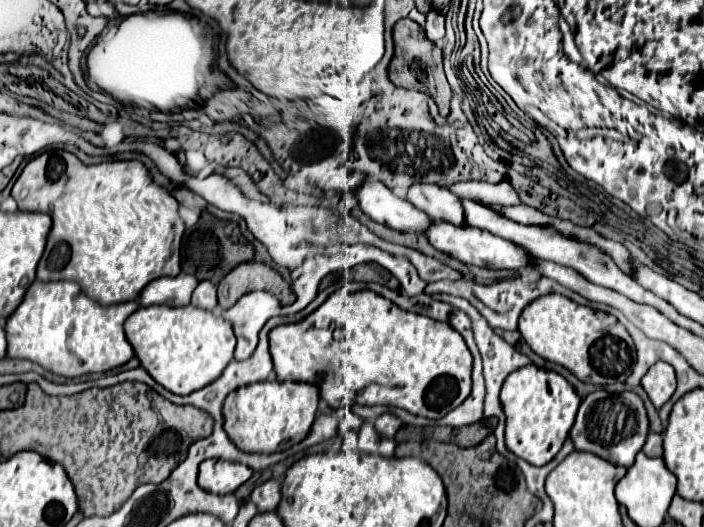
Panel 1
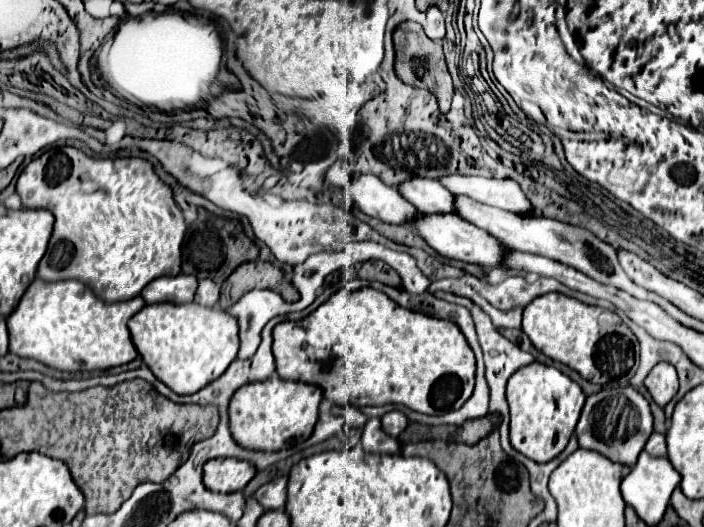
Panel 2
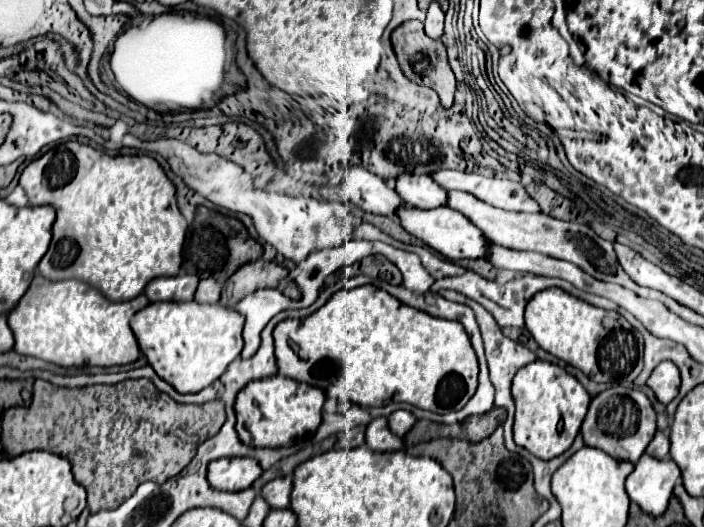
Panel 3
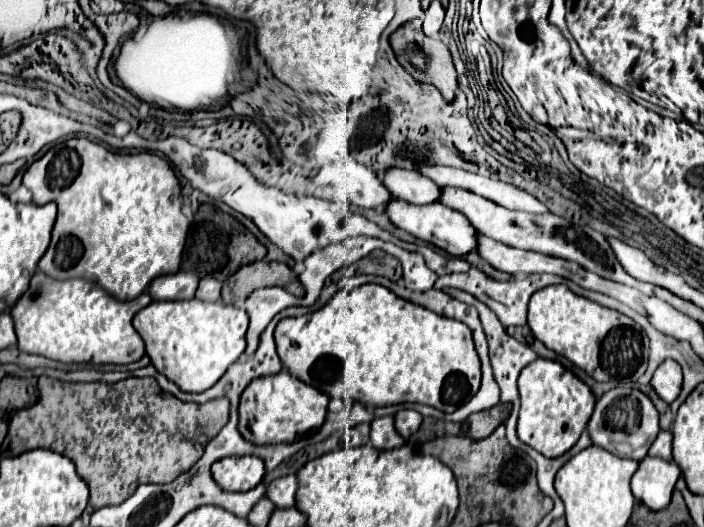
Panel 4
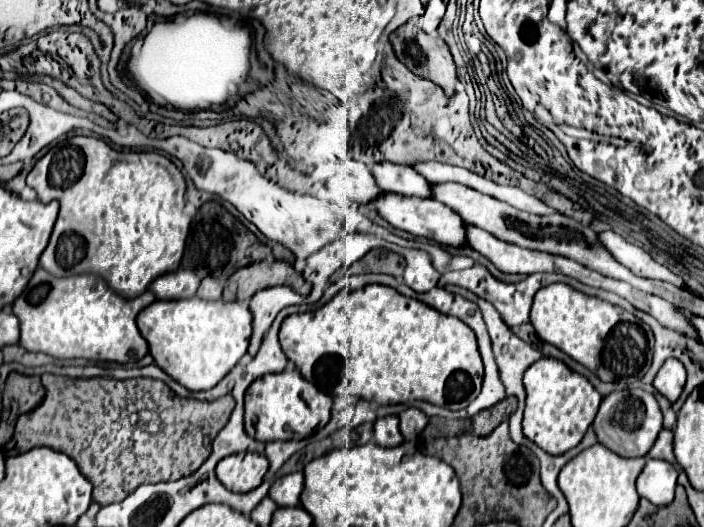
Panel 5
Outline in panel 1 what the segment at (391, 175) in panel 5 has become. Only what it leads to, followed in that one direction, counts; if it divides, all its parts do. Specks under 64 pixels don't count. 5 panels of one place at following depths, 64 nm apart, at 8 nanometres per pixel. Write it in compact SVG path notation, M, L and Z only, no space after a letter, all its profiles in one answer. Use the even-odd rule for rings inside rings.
M412 184L406 198L432 220L446 220L460 226L464 224L460 198L452 196L448 188L440 188L438 184Z

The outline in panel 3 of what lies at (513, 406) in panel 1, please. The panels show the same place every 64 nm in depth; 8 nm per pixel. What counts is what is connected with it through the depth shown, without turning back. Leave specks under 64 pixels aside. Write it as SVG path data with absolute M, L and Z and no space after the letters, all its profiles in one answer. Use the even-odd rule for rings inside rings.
M534 360L518 370L512 382L512 396L516 402L514 442L542 460L552 460L572 446L592 402L592 396L574 376L558 364L544 360Z

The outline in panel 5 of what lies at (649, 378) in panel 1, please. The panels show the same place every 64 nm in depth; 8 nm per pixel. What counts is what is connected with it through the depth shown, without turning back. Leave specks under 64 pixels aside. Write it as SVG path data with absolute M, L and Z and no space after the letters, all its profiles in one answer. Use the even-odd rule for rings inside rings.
M668 358L664 362L664 366L658 370L658 374L654 378L656 390L662 396L666 396L670 402L678 400L684 384L686 384L686 368L680 360L672 360L672 358Z

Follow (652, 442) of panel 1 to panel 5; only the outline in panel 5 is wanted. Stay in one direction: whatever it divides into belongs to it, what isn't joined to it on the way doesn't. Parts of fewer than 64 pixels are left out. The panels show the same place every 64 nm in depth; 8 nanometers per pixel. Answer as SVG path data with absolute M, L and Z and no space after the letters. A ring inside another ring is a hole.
M662 430L658 434L658 440L656 444L652 446L652 450L648 452L648 458L660 458L660 460L666 460L666 462L676 462L676 456L674 456L674 434L672 430Z

